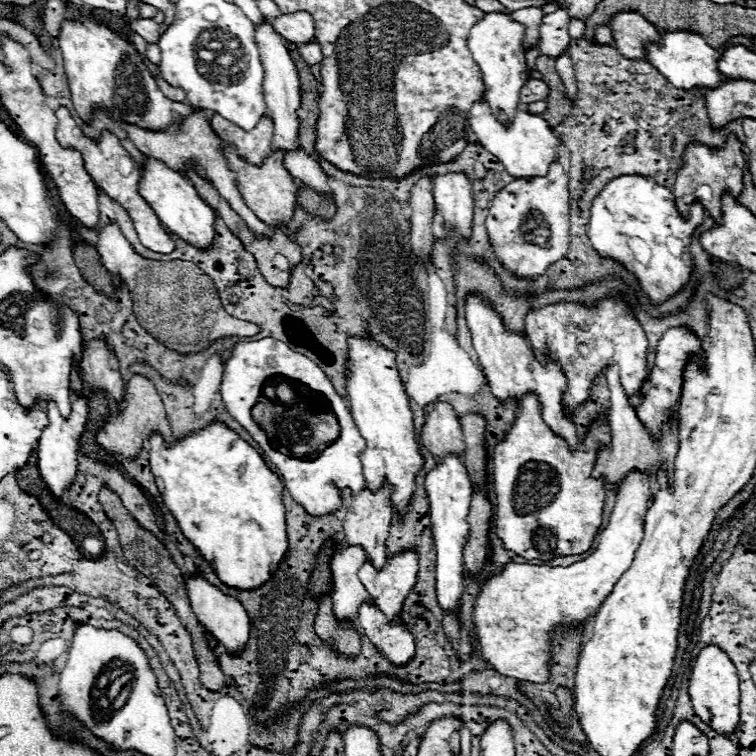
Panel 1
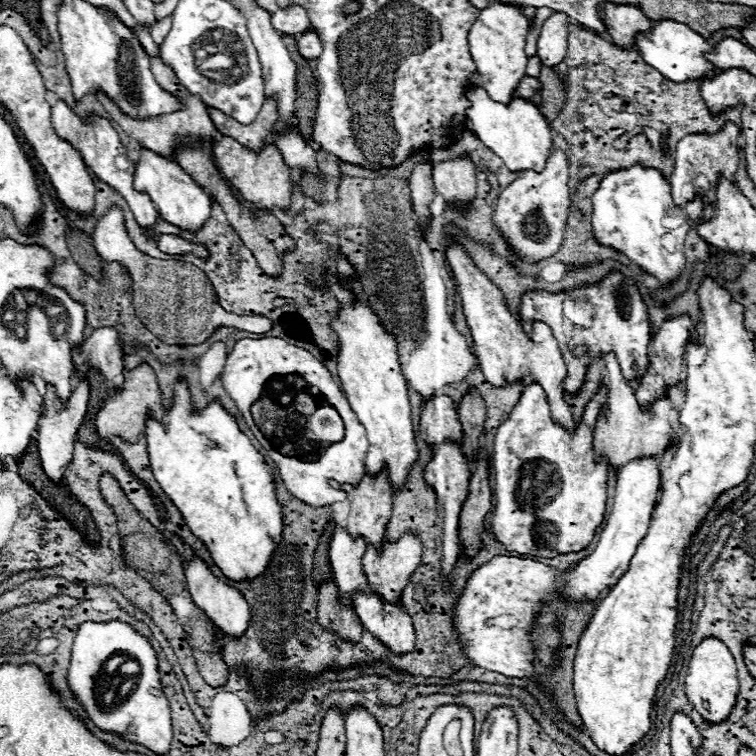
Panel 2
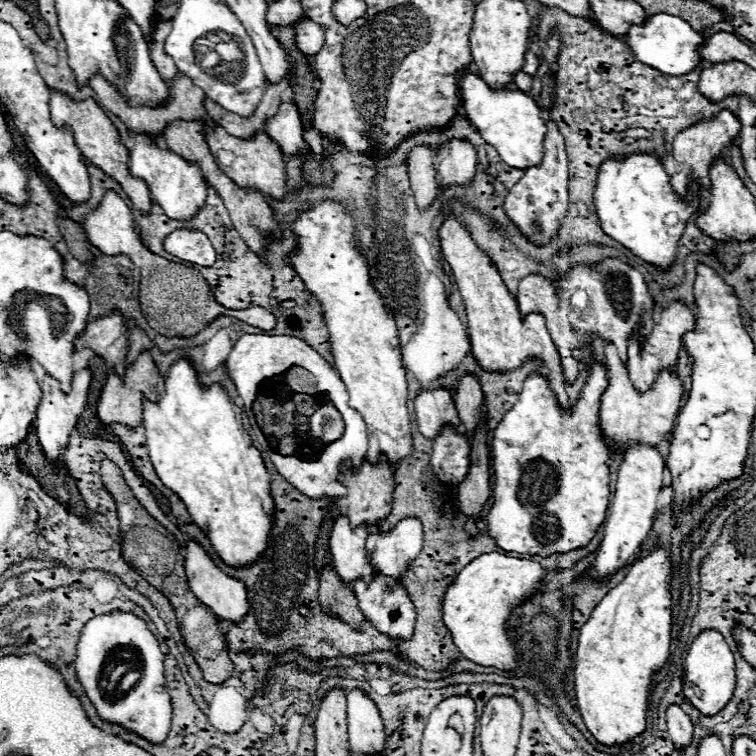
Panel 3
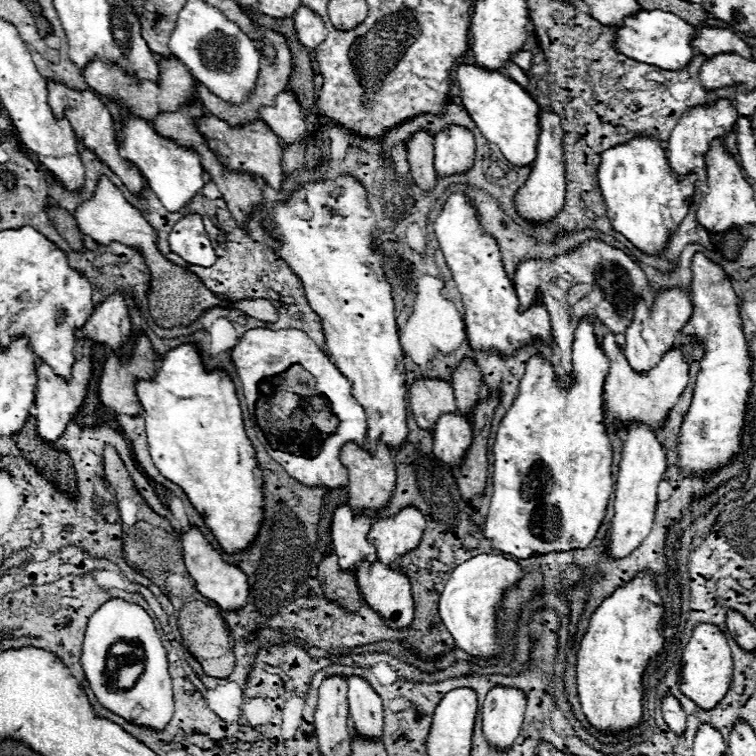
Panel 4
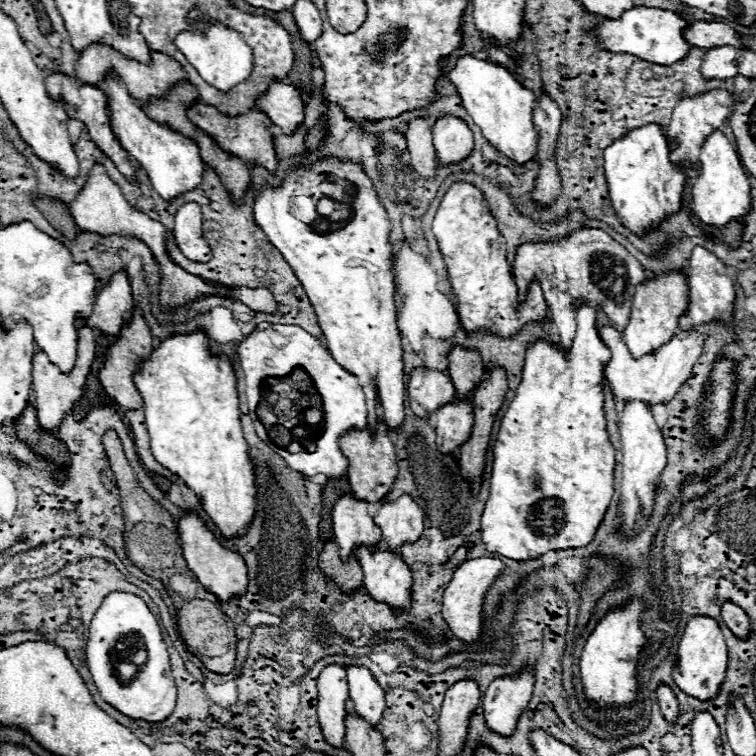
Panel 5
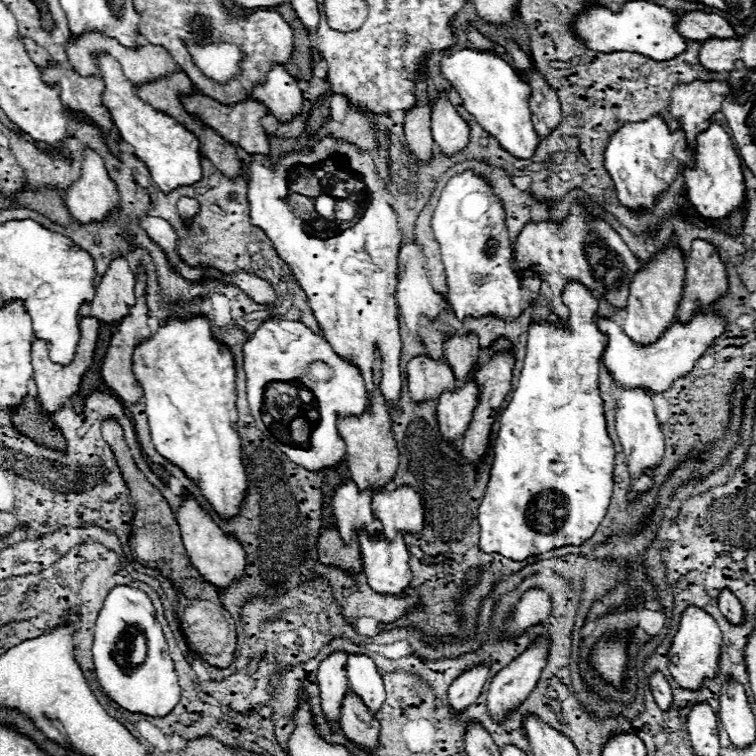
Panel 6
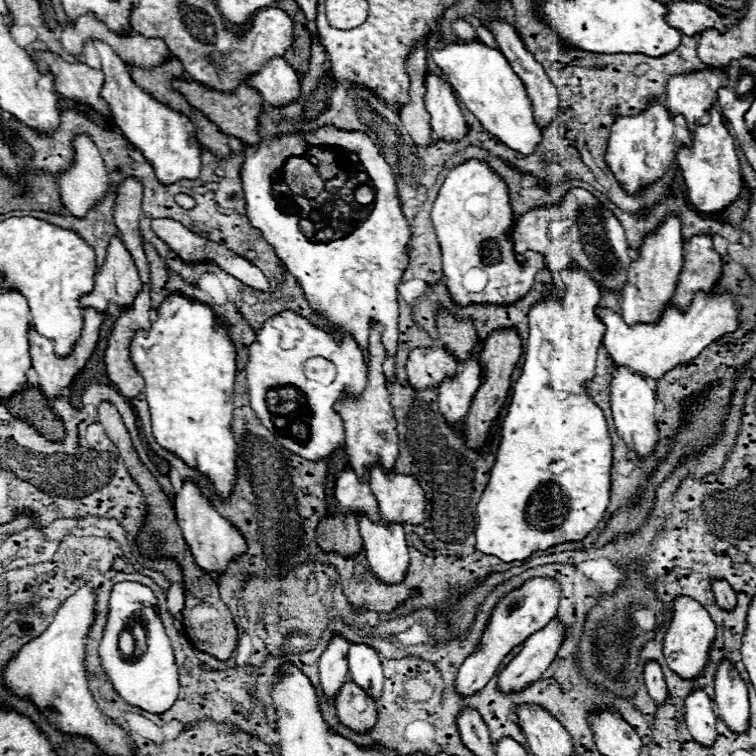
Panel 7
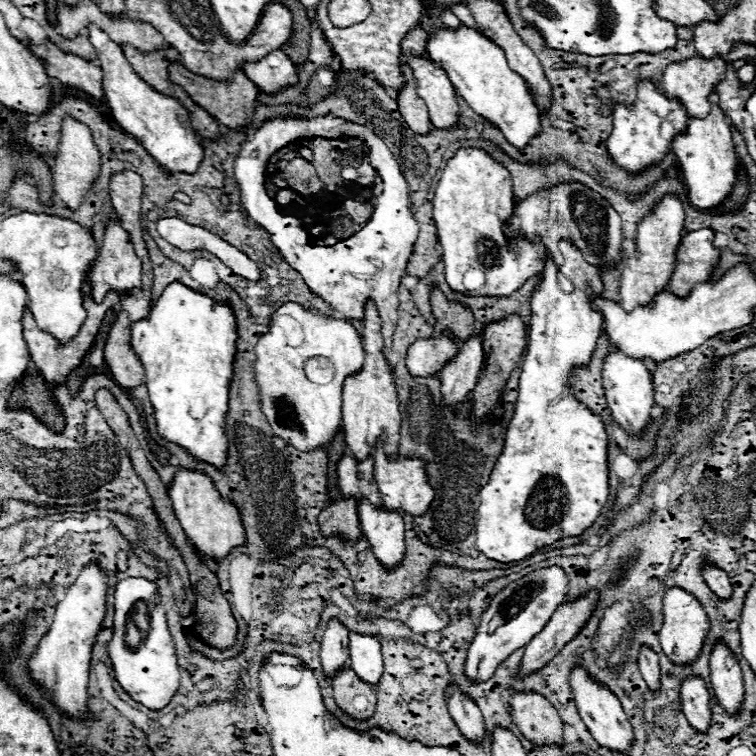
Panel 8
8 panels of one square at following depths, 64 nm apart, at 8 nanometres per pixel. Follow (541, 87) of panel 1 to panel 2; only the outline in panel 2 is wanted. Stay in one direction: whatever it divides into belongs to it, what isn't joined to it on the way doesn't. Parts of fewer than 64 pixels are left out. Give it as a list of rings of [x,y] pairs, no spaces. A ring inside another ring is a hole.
[[[524,76],[522,78],[522,82],[520,82],[520,86],[518,86],[518,90],[516,90],[516,94],[520,96],[520,98],[526,98],[526,100],[530,100],[532,96],[534,96],[534,92],[540,92],[540,80],[538,78],[532,78],[532,76]]]

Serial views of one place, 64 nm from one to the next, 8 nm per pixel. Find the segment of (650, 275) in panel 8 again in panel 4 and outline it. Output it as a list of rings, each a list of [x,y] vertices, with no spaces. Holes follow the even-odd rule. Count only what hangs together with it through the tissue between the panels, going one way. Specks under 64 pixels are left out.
[[[684,290],[658,292],[654,298],[654,306],[650,310],[646,308],[644,300],[640,300],[634,310],[634,320],[626,330],[624,352],[626,358],[630,360],[630,368],[634,368],[634,372],[648,372],[650,368],[654,368],[654,364],[658,364],[658,360],[662,360],[662,356],[670,348],[676,348],[680,330],[686,324],[686,320],[690,320],[690,312],[692,312],[690,296]]]

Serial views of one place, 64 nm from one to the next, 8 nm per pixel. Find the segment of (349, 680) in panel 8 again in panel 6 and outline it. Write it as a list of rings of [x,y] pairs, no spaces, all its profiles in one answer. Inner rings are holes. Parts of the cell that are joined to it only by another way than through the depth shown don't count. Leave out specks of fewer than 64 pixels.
[[[354,694],[344,696],[340,726],[342,734],[368,754],[372,754],[378,748],[378,734],[380,734],[378,720],[368,712],[368,708],[360,702],[358,696]]]

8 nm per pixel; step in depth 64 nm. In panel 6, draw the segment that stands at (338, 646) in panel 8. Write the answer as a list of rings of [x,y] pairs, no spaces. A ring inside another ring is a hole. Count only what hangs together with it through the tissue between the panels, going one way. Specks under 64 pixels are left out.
[[[334,652],[330,654],[318,670],[316,682],[320,690],[320,706],[328,724],[340,722],[342,696],[348,692],[348,676],[346,676],[346,654]]]

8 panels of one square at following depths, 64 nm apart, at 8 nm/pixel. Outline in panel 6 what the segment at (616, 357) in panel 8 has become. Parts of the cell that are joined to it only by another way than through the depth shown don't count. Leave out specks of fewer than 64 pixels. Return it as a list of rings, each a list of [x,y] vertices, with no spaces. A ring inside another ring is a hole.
[[[622,390],[620,400],[616,404],[616,432],[622,444],[622,452],[626,458],[626,468],[632,478],[646,476],[648,470],[654,470],[664,458],[664,436],[660,432],[660,422],[656,420],[652,394],[644,390]]]

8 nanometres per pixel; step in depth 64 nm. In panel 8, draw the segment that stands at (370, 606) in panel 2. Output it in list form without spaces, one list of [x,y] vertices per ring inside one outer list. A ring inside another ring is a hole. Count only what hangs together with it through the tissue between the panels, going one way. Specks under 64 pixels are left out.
[[[362,500],[362,504],[358,504],[358,516],[362,534],[366,536],[374,556],[378,556],[378,562],[386,570],[396,568],[406,552],[402,516],[398,512],[386,512],[382,508],[374,510],[368,500]]]

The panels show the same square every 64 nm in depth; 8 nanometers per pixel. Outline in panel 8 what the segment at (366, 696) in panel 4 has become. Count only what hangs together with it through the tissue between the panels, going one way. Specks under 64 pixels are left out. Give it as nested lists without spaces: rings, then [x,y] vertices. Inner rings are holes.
[[[350,632],[350,668],[354,668],[354,674],[362,682],[378,686],[378,680],[384,672],[380,642],[372,636],[360,636]]]

